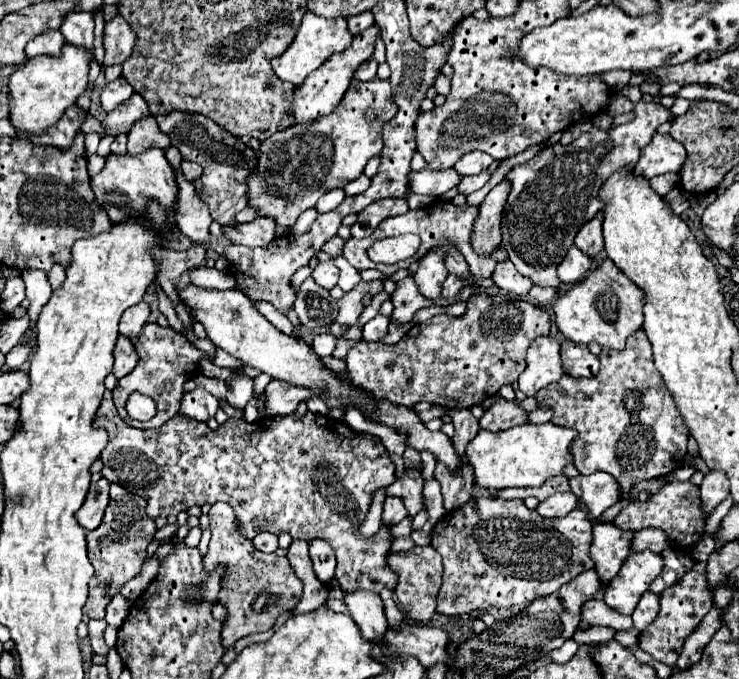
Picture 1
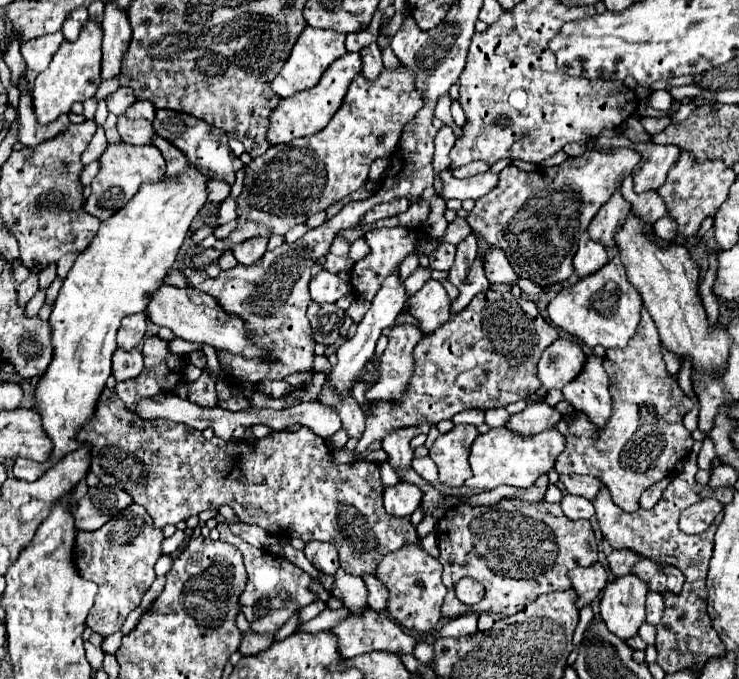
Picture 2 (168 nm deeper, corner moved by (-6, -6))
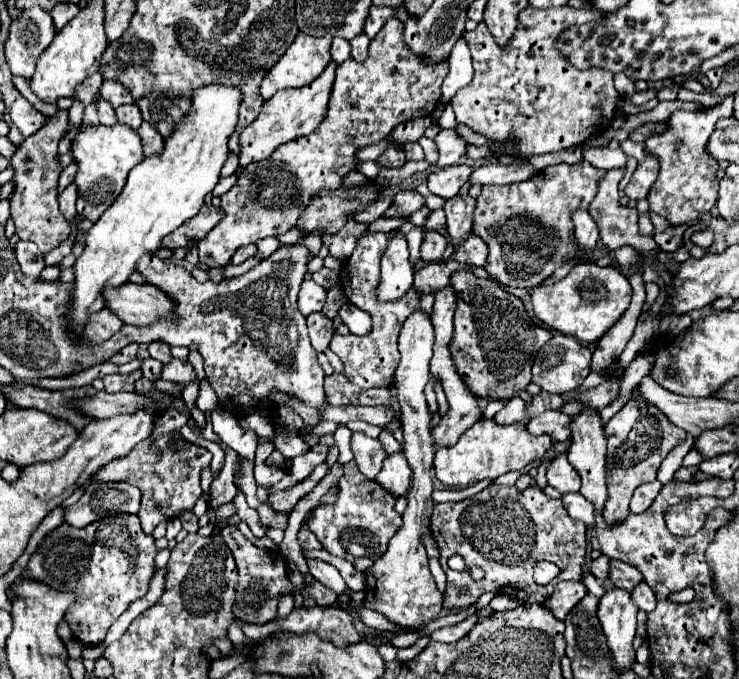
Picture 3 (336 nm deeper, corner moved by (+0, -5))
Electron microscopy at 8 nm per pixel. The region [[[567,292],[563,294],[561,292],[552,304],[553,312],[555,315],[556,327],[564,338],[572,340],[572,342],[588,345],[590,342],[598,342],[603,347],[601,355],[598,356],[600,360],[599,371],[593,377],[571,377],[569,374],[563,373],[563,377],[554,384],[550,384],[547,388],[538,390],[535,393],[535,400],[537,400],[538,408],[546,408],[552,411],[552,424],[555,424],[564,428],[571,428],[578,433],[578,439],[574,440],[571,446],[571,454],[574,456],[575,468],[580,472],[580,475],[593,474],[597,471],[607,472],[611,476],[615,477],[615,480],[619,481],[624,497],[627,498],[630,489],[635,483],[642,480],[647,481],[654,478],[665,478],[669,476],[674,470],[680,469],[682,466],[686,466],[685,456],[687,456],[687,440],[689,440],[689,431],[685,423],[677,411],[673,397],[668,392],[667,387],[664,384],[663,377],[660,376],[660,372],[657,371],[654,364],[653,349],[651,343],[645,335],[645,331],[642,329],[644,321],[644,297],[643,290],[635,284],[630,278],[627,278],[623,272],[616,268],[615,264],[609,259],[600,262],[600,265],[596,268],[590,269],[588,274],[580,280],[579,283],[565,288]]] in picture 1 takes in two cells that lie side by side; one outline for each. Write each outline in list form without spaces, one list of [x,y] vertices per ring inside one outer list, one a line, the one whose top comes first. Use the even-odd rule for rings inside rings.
[[[609,259],[590,269],[583,280],[565,290],[567,292],[561,292],[551,304],[556,327],[572,342],[583,345],[598,342],[603,348],[620,351],[626,348],[627,338],[643,327],[645,294]]]
[[[643,329],[627,338],[624,350],[603,348],[600,354],[600,368],[595,376],[571,377],[563,373],[559,381],[538,390],[534,398],[537,400],[538,408],[552,411],[552,424],[571,428],[578,433],[578,439],[572,443],[571,454],[574,456],[573,464],[580,475],[597,471],[607,472],[619,481],[624,497],[627,498],[635,483],[654,478],[663,479],[674,470],[686,466],[685,456],[688,452],[687,440],[690,433],[677,411],[663,377],[655,368],[653,349]]]

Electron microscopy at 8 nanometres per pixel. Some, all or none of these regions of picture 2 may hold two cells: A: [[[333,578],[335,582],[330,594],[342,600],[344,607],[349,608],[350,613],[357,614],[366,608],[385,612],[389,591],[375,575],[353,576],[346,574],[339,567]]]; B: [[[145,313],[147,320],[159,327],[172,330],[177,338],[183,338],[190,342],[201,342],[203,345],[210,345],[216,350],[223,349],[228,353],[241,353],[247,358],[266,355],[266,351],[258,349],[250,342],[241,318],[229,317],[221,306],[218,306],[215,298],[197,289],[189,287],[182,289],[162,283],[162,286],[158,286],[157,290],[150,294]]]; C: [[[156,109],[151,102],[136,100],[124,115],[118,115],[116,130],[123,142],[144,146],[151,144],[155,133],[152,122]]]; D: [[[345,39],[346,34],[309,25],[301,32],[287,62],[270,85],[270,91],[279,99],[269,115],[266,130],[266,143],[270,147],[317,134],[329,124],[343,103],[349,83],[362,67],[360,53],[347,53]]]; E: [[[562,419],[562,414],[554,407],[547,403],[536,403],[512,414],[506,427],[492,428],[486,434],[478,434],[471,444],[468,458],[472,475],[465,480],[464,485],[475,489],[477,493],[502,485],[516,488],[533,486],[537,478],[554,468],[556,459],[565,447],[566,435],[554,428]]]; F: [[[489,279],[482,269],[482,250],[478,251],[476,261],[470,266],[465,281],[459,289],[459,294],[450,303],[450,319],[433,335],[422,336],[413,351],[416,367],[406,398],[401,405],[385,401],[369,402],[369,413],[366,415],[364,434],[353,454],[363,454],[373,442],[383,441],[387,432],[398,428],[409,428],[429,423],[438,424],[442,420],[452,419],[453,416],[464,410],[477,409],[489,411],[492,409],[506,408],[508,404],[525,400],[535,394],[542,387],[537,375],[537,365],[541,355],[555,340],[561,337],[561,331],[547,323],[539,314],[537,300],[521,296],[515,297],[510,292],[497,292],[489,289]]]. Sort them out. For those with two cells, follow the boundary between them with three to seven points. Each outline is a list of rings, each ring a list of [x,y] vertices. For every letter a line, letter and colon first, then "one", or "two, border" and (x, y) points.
A: two, border (361, 577), (367, 592), (367, 607)
B: one
C: two, border (124, 115), (130, 118), (143, 118), (151, 123)
D: two, border (348, 53), (338, 57), (324, 71), (314, 85), (279, 99)
E: two, border (505, 427), (525, 435), (532, 435), (553, 427)
F: two, border (488, 289), (486, 288), (477, 293), (461, 311), (452, 314)

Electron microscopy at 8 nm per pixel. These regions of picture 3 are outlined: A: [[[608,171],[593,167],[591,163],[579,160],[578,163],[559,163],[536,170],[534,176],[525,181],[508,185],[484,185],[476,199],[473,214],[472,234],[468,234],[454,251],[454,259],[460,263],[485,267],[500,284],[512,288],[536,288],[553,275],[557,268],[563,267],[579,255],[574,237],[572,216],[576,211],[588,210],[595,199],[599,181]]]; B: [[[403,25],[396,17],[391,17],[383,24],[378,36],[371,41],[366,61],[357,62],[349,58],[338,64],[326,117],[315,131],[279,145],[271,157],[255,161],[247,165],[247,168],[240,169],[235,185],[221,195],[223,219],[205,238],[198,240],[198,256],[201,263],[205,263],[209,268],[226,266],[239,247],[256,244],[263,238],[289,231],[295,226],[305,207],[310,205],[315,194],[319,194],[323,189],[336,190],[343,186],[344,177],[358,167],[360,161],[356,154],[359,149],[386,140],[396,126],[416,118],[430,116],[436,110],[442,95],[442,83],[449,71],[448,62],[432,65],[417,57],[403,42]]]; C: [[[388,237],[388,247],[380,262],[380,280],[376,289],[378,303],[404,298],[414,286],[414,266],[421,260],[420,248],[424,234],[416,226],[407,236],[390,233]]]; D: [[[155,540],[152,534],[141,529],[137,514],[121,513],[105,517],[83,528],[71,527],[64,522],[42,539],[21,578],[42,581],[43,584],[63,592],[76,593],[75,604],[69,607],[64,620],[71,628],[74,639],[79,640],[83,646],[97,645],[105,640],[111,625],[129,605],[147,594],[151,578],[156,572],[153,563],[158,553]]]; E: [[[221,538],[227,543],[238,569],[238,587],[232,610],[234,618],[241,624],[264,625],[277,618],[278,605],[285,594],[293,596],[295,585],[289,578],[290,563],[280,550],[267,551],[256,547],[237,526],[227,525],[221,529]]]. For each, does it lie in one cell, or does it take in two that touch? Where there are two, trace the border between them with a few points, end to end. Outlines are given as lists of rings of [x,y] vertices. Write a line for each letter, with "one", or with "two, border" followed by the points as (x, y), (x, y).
A: two, border (472, 234), (476, 234), (487, 245), (487, 260), (484, 265)
B: one
C: two, border (406, 236), (407, 257), (413, 266)
D: one
E: one

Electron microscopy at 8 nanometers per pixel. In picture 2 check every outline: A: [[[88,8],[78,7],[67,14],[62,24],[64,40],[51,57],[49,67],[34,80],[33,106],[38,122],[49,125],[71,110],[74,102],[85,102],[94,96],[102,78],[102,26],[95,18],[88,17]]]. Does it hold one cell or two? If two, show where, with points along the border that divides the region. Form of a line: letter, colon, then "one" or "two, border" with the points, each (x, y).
A: two, border (88, 17), (75, 39), (72, 41), (64, 40)

